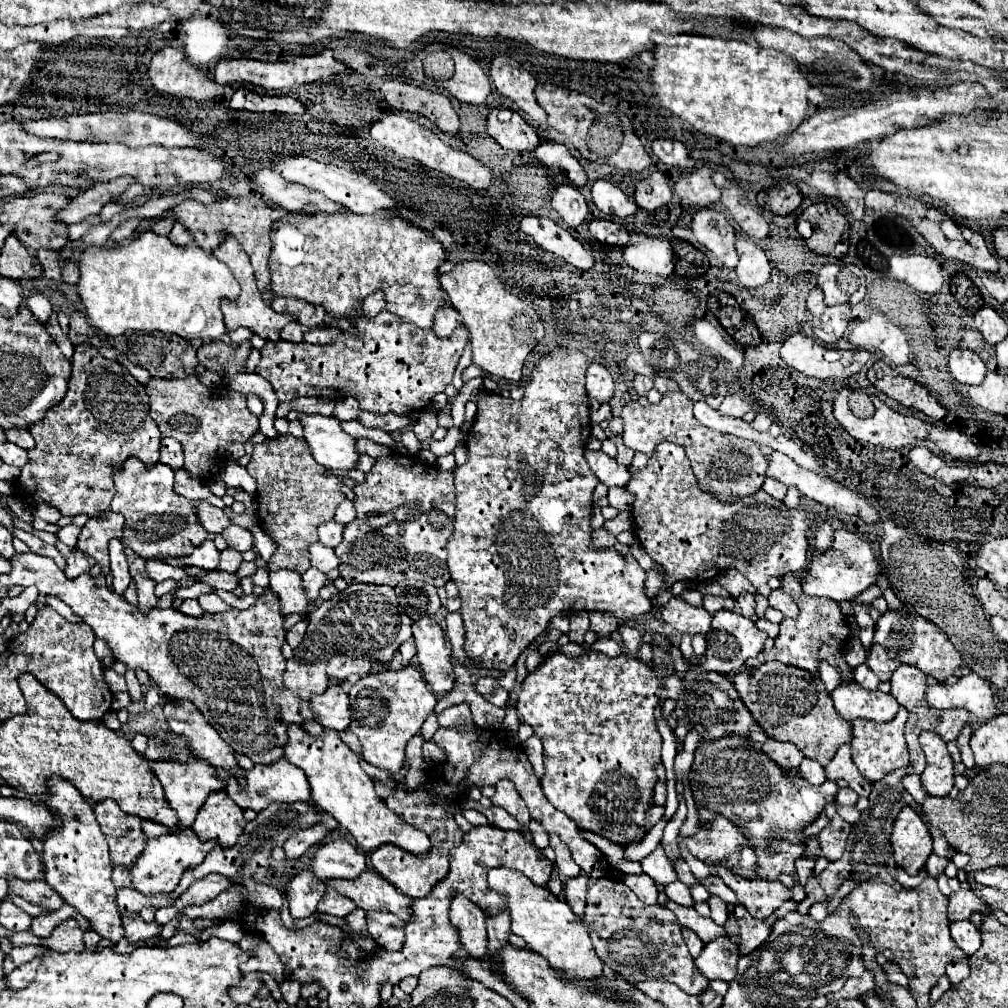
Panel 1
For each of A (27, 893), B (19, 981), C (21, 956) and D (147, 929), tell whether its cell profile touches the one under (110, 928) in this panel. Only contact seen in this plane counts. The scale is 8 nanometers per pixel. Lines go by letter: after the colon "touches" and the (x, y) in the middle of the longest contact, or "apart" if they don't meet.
A: touches (53, 890)
B: apart
C: apart
D: touches (123, 927)

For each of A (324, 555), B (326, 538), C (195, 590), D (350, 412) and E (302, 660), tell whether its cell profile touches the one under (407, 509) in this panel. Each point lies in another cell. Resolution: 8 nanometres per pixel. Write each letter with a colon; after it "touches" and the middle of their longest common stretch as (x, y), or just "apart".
A: touches (338, 557)
B: touches (342, 536)
C: apart
D: apart
E: touches (372, 583)

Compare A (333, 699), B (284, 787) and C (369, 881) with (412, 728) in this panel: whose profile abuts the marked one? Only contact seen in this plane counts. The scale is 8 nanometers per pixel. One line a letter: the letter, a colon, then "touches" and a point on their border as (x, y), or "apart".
A: touches (349, 706)
B: apart
C: apart

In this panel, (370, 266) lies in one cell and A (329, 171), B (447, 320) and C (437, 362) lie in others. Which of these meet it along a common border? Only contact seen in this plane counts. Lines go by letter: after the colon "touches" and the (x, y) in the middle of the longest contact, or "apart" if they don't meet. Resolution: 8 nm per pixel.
A: touches (374, 212)
B: touches (435, 312)
C: touches (407, 321)

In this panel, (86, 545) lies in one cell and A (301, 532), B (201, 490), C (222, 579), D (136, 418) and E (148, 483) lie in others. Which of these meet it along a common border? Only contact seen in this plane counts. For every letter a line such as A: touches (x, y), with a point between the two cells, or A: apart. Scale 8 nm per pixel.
A: apart
B: apart
C: apart
D: touches (100, 512)
E: touches (124, 520)

